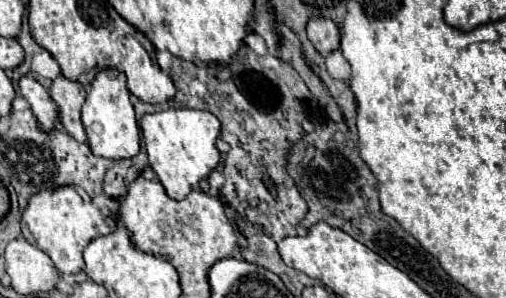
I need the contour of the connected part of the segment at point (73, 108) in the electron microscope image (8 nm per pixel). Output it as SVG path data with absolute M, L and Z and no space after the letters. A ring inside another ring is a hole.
M60 74L52 80L50 96L58 104L60 122L66 128L66 132L78 142L86 142L86 132L80 120L80 108L86 100L86 88L80 82L72 82Z

